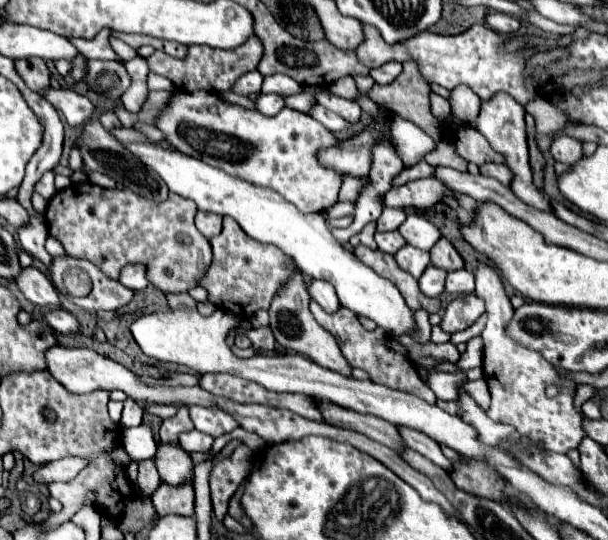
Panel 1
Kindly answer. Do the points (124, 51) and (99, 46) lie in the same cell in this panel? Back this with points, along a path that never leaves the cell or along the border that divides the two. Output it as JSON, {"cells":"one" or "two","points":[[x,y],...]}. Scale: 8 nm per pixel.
{"cells":"two","points":[[111,35],[109,37],[110,45],[113,51],[123,60],[123,62]]}

